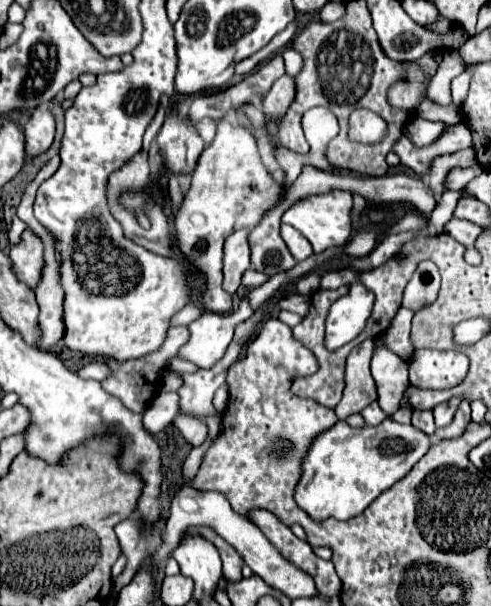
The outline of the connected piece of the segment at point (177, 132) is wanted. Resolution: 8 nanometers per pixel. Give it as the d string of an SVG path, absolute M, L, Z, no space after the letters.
M172 108L170 116L166 118L160 134L158 134L158 148L166 156L166 168L178 174L192 174L198 156L204 150L204 140L196 132L194 122L182 120Z

